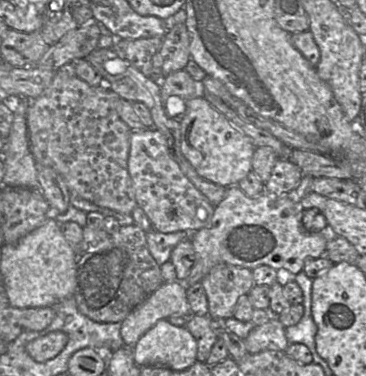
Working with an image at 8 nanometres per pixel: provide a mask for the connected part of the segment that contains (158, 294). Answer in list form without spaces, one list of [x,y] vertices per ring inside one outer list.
[[[178,280],[164,282],[121,322],[120,334],[124,345],[133,347],[158,321],[173,314],[185,317],[186,322],[193,315],[187,288]]]

